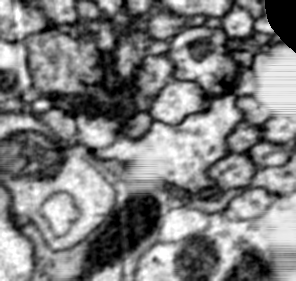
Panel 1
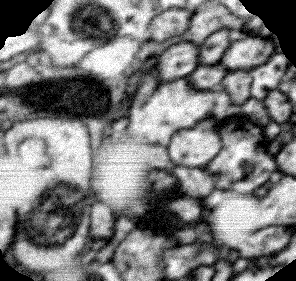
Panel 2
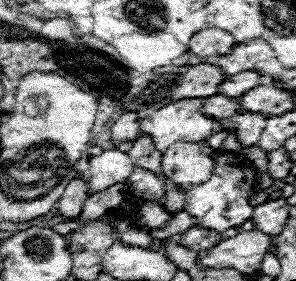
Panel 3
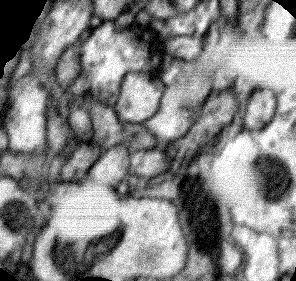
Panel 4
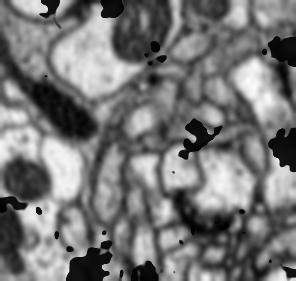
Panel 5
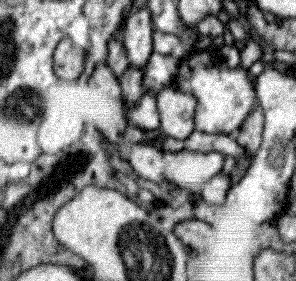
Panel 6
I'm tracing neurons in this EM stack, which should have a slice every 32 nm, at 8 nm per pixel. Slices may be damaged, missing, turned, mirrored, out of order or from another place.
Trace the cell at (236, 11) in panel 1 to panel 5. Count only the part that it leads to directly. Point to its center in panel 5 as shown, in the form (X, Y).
(258, 227)

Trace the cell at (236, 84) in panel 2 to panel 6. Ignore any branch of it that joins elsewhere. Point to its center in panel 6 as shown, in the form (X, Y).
(169, 44)

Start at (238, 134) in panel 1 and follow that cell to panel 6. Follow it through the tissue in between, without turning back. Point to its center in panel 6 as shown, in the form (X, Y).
(132, 84)

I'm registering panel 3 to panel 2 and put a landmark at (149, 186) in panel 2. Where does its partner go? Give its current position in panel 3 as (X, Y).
(131, 184)

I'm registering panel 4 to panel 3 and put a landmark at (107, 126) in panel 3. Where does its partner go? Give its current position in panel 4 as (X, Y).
(150, 183)

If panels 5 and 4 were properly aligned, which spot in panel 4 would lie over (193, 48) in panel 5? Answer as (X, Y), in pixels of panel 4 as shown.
(58, 191)

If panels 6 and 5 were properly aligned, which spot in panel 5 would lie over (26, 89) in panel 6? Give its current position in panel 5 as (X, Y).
(29, 197)

